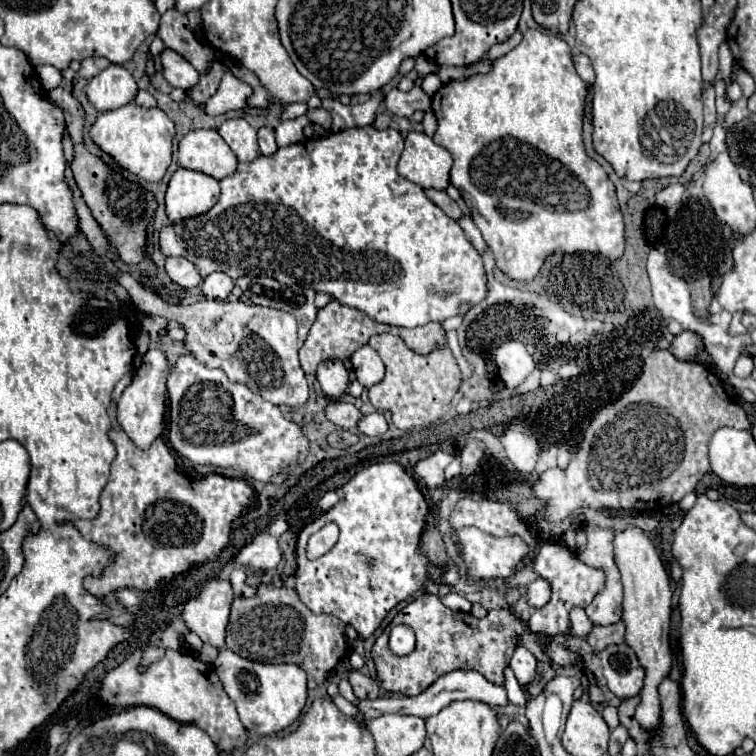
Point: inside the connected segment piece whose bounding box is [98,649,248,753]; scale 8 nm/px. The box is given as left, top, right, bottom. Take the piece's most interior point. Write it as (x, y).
(180, 685)

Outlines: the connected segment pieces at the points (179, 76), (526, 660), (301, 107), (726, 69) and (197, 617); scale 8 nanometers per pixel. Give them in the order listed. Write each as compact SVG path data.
M166 49L162 53L160 63L162 63L164 77L172 87L180 87L184 91L190 91L200 79L200 73L182 55L178 55L172 49Z
M516 645L516 651L510 659L510 667L514 669L518 683L524 687L536 675L536 657L524 645Z
M290 103L290 105L286 105L284 111L282 111L282 121L286 121L286 119L296 119L296 117L304 115L306 111L308 111L306 103Z
M722 43L720 45L720 73L718 73L720 79L730 79L732 63L734 63L734 57L732 57L732 53L728 49L728 43Z
M210 577L198 585L198 593L178 605L180 617L190 631L202 637L202 641L224 649L224 629L228 625L234 591L228 579Z

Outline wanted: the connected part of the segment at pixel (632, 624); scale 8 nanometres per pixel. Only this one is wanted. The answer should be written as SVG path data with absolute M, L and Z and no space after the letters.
M628 525L618 531L614 537L614 559L622 577L624 599L622 599L622 621L626 625L626 645L634 649L638 661L646 669L642 703L636 709L636 719L646 729L656 729L660 725L660 701L658 701L658 685L668 675L672 659L670 659L670 605L672 605L672 589L668 581L668 573L662 565L662 559L656 551L654 539L650 539L640 527Z

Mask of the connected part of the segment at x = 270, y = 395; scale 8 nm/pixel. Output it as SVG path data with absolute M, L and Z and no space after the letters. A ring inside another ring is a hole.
M196 301L192 305L180 305L180 325L186 331L184 347L190 351L202 365L220 367L230 381L244 383L248 389L256 391L274 405L300 407L308 401L308 383L306 375L298 361L298 337L296 337L296 319L286 311L246 305L242 301Z

